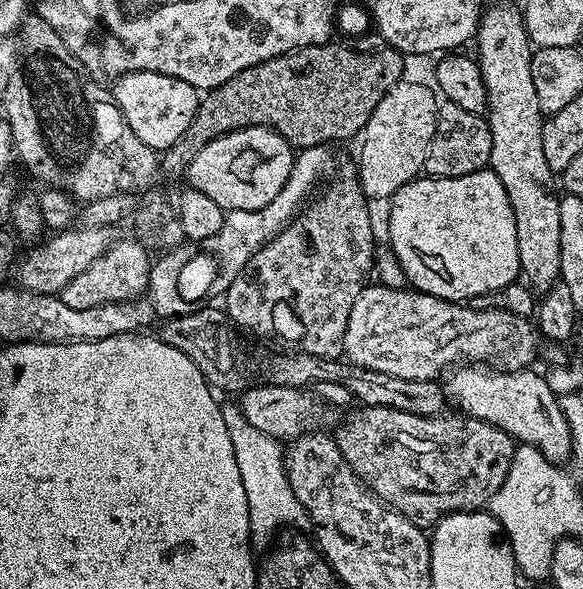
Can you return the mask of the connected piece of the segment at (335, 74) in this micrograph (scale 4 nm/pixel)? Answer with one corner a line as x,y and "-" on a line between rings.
335,42
325,44
310,44
306,48
300,48
293,52
286,52
271,60
260,62
256,66
248,66
248,70
240,70
228,82
224,82
219,88
211,88
201,97
196,118
192,118
192,126
172,142
172,146
165,149
160,156
160,172
165,176
185,177
192,166
192,158
208,146
216,138
220,138
229,132
235,132
238,128
251,128
263,124
266,128
272,128
281,133
289,143
298,150
308,147
320,147
333,145
333,140
346,140
349,136
357,137
365,128
368,118
372,118
372,110
396,86
403,80
406,68
403,53
398,49
383,46
373,52
358,52
353,46
341,48

